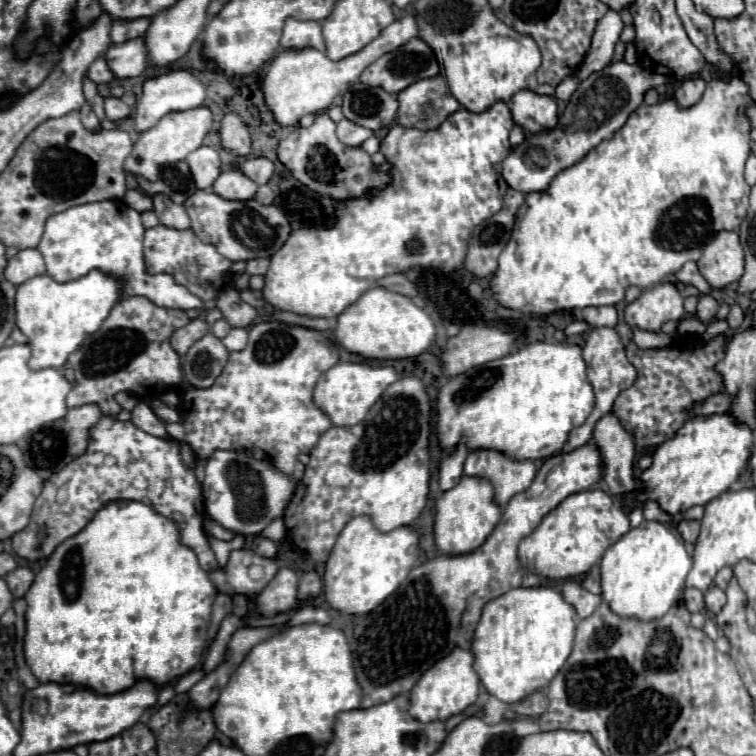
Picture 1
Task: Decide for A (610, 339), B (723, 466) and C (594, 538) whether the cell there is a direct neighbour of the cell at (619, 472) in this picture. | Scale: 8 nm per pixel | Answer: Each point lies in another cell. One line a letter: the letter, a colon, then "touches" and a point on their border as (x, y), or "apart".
A: touches (597, 422)
B: touches (642, 482)
C: touches (609, 492)

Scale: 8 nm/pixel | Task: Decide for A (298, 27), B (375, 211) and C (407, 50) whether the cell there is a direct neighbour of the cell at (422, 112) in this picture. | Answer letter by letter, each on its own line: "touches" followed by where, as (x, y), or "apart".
A: apart
B: touches (426, 129)
C: touches (416, 81)

